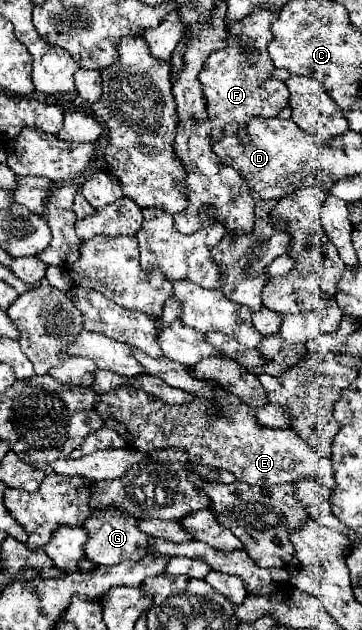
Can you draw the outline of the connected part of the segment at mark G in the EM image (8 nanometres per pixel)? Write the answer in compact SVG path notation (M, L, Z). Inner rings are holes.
M118 507L94 511L92 517L88 517L88 521L84 523L84 529L88 529L88 533L90 533L88 543L84 545L84 553L88 553L88 557L92 561L96 561L96 565L116 565L126 559L138 561L140 557L150 553L150 539L152 539L144 531L140 531L138 525L140 525L140 519L132 517L130 513L126 513Z

